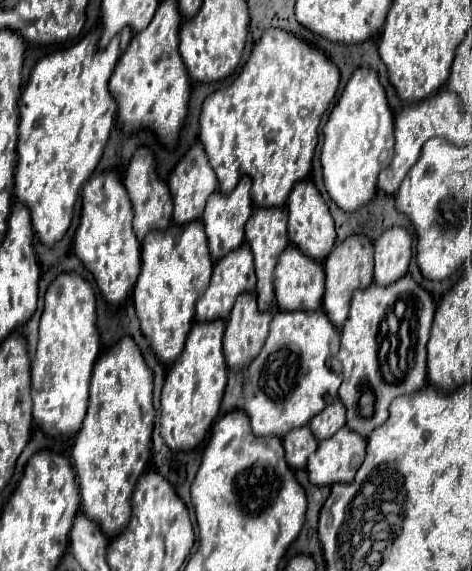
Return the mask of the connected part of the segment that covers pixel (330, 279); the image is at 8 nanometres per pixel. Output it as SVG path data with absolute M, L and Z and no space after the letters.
M352 235L344 243L336 243L330 257L324 261L326 271L326 293L324 293L324 305L328 319L334 323L336 329L342 329L342 325L348 319L352 293L356 289L366 289L370 283L374 283L374 245L364 235Z

